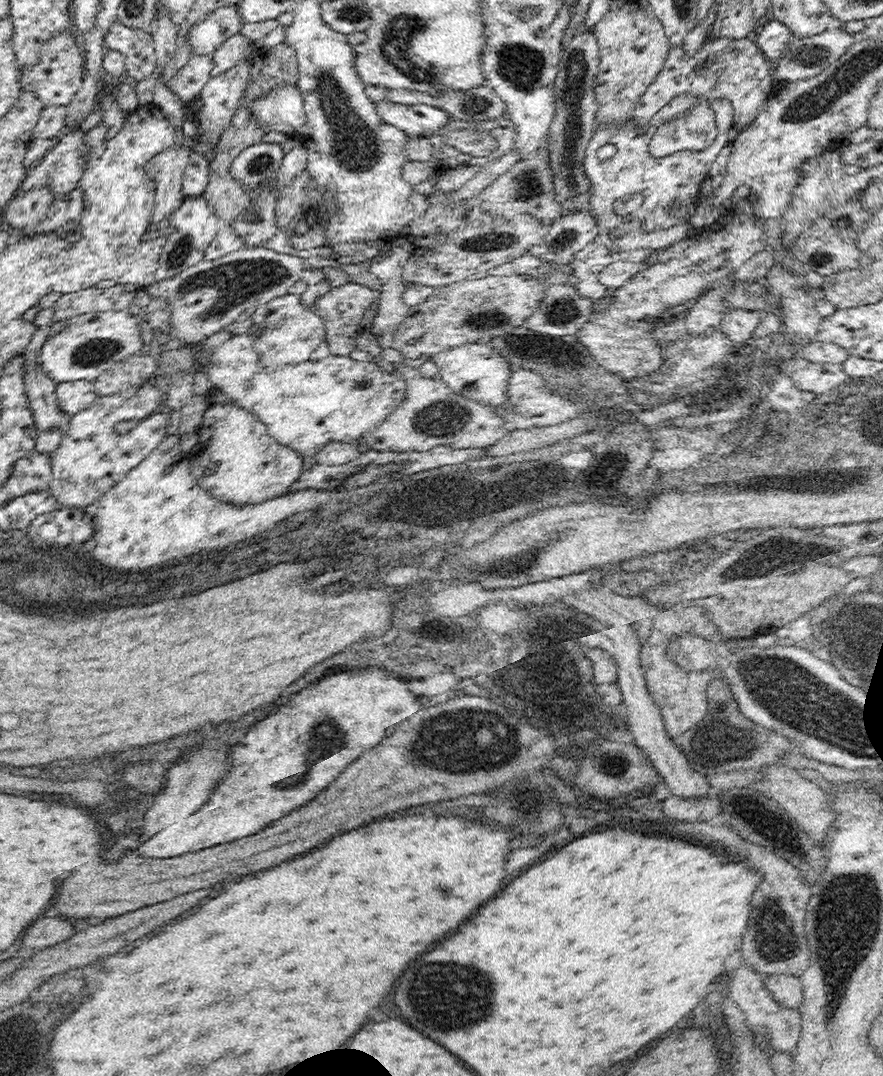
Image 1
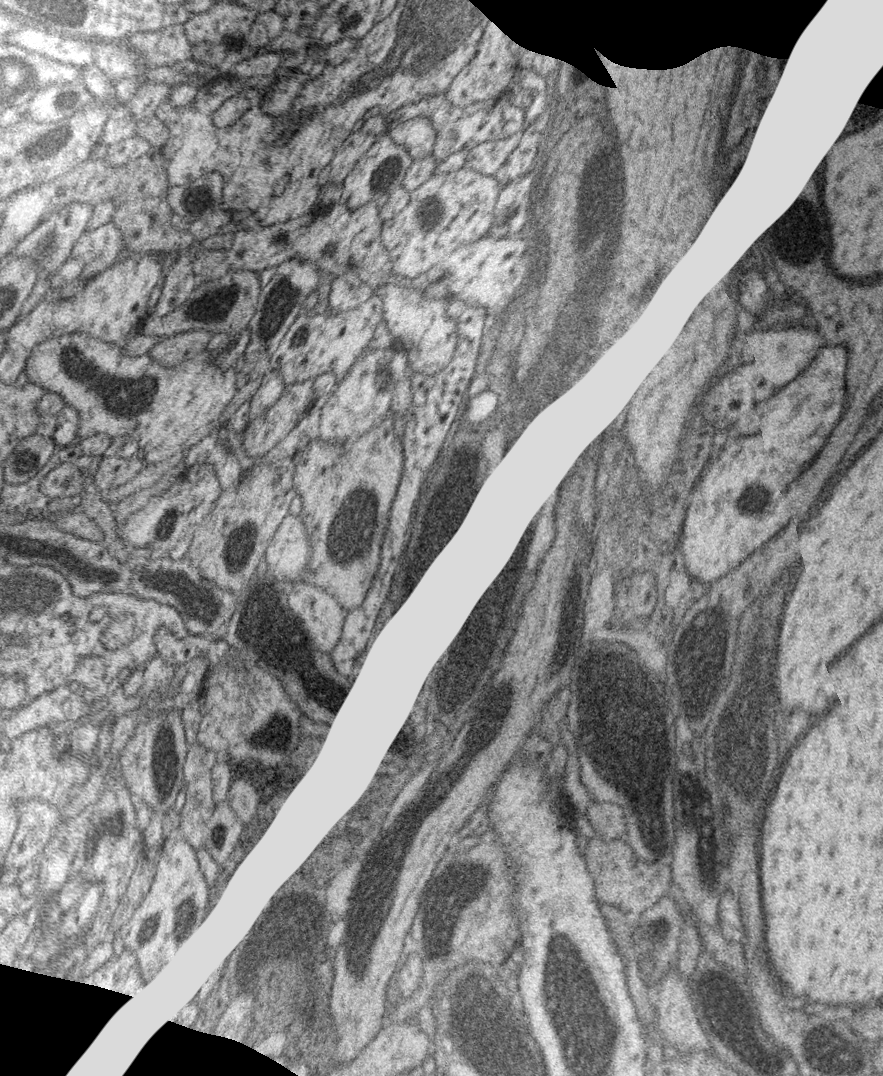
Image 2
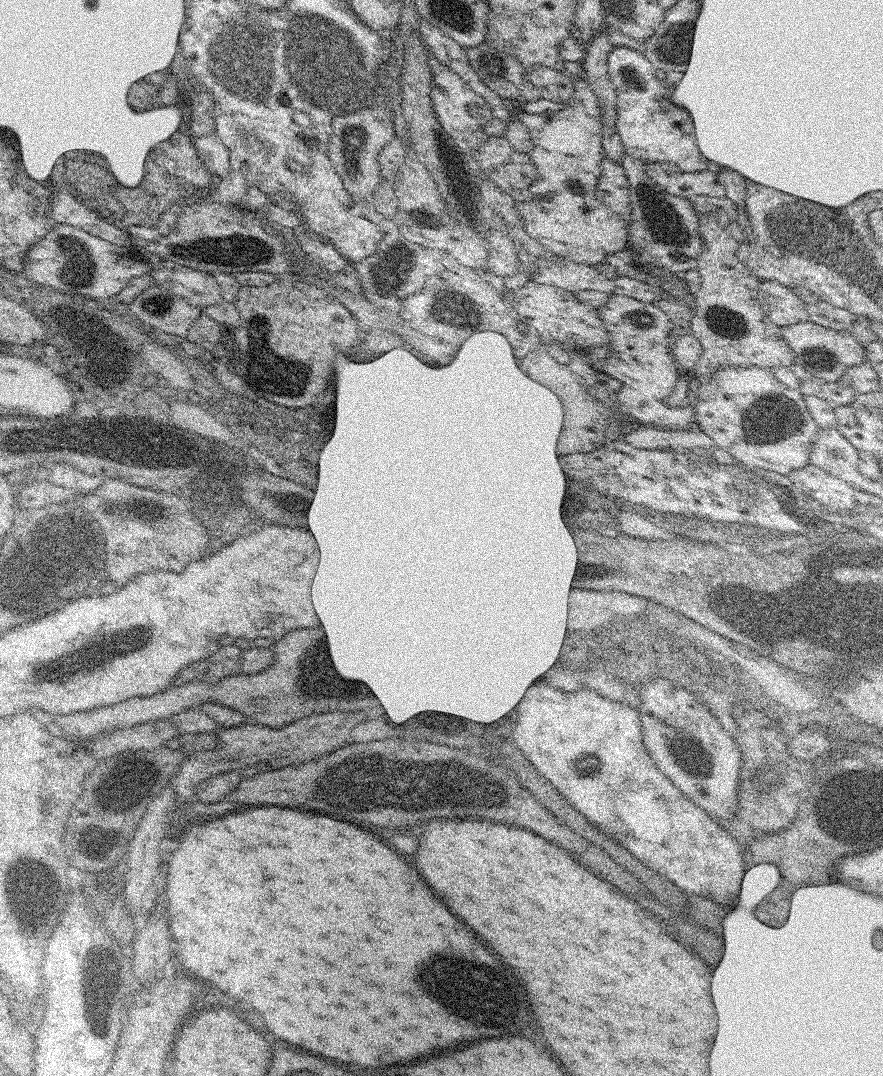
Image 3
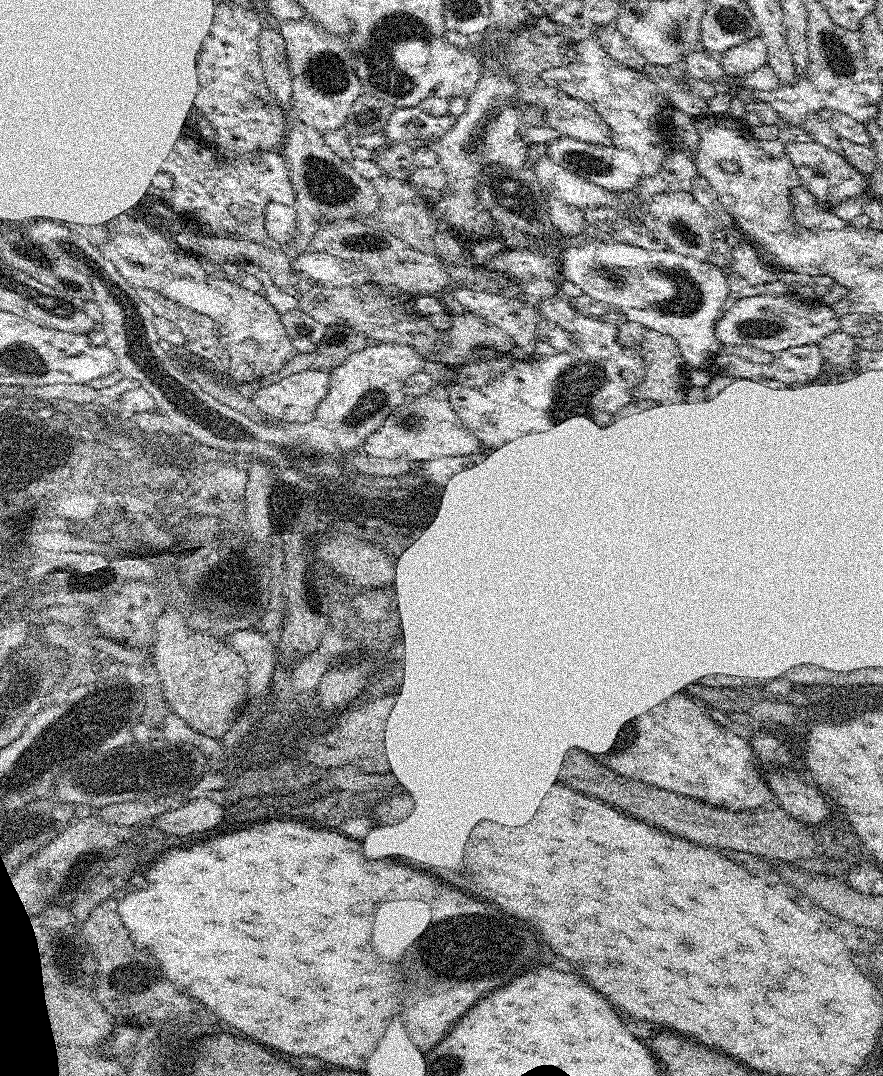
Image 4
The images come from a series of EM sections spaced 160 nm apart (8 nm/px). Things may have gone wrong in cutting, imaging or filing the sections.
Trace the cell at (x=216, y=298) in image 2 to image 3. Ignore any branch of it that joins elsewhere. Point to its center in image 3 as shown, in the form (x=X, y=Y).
(x=663, y=229)

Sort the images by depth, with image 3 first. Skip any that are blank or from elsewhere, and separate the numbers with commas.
3, 2, 1, 4

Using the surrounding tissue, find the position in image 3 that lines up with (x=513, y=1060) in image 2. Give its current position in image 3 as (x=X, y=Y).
(x=8, y=603)

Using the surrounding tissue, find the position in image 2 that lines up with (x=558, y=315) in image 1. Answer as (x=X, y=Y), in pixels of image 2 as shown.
(x=215, y=610)

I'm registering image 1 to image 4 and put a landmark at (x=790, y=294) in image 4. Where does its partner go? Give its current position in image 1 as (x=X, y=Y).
(x=87, y=312)

